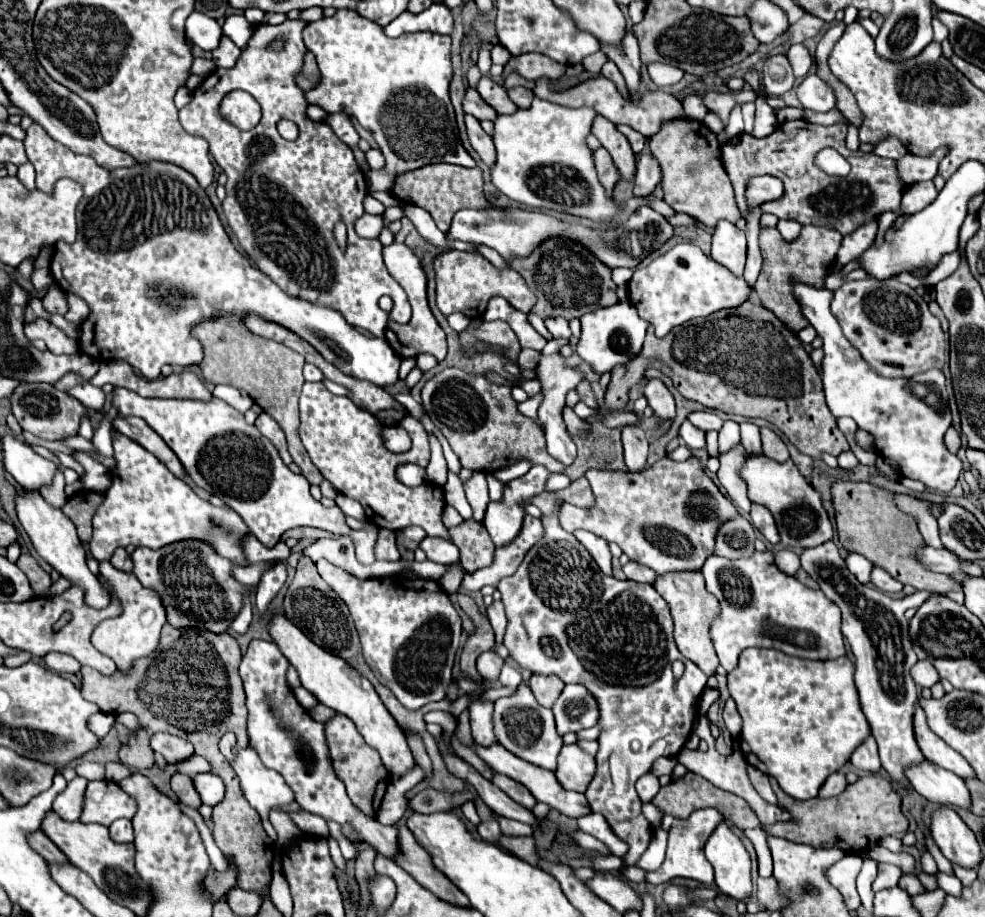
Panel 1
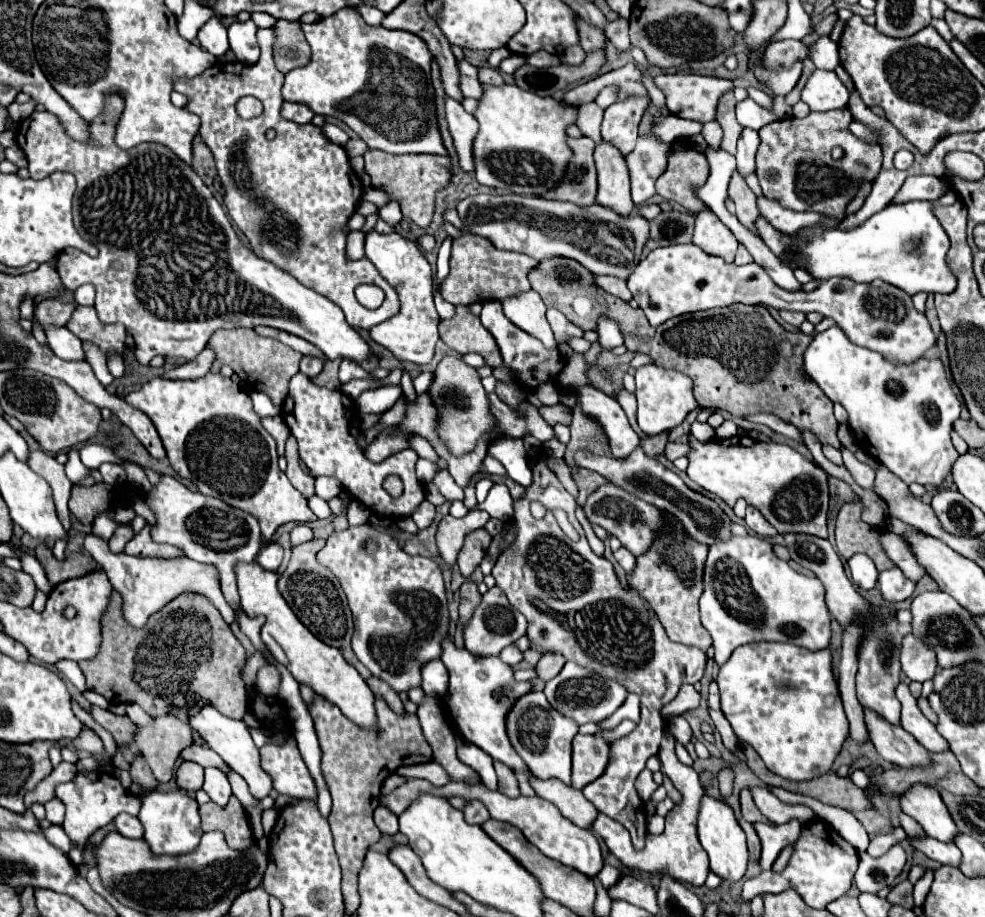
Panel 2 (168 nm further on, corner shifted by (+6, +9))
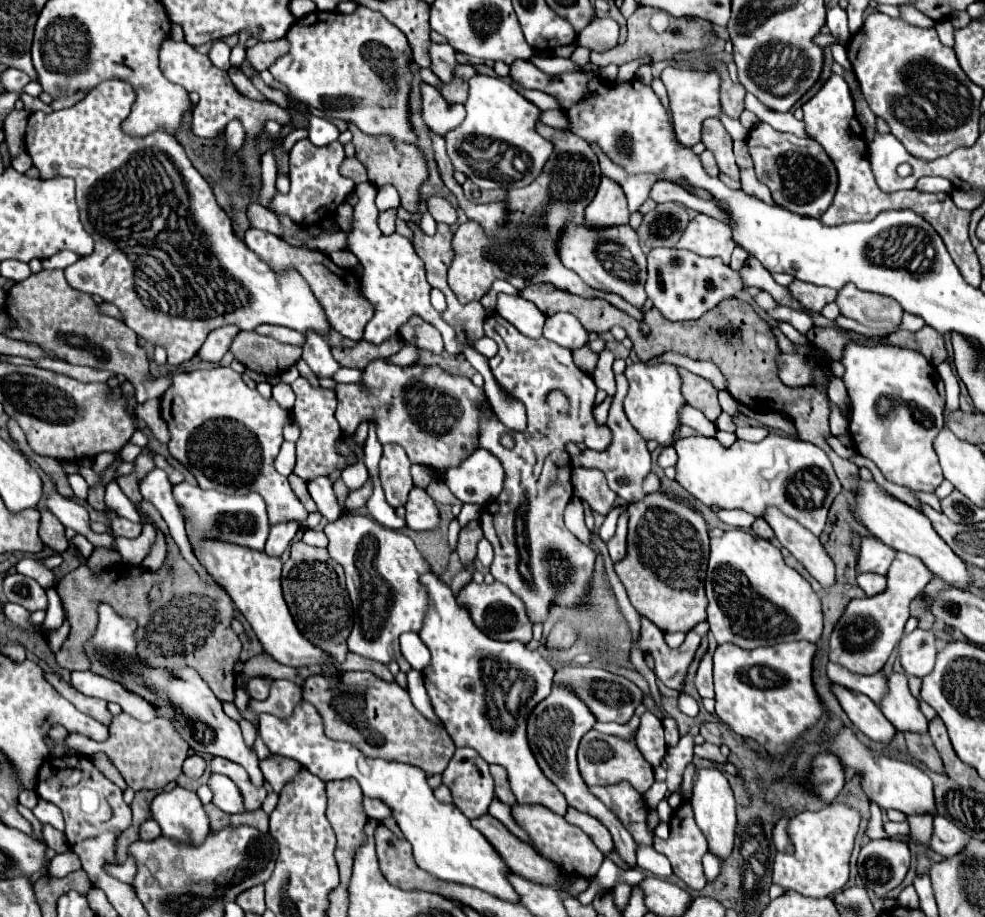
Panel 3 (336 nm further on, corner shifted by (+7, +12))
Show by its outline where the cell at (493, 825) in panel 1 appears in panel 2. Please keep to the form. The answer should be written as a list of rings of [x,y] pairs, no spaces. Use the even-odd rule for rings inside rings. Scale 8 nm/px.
[[[466,802],[464,816],[466,816],[468,824],[478,824],[478,826],[482,826],[486,820],[490,820],[490,814],[482,802]]]

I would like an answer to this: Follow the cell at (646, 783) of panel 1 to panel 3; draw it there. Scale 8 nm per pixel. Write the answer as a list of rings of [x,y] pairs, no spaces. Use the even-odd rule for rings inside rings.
[[[589,731],[579,745],[579,771],[581,777],[585,779],[585,783],[591,785],[613,785],[619,781],[627,781],[635,791],[639,791],[641,795],[653,785],[653,767],[643,759],[643,755],[639,753],[635,742],[635,734],[629,741],[625,741],[616,736],[603,735],[599,731]],[[609,747],[612,755],[609,758]]]

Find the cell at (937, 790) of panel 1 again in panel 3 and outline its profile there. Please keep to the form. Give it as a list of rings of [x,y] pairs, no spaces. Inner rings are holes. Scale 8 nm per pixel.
[[[837,683],[831,685],[831,691],[837,697],[837,701],[841,703],[843,711],[847,713],[851,723],[861,733],[865,733],[873,741],[883,741],[883,743],[891,743],[893,741],[895,727],[879,711],[879,705],[875,705],[867,695],[855,693],[855,691],[845,689],[845,687],[837,685]]]

